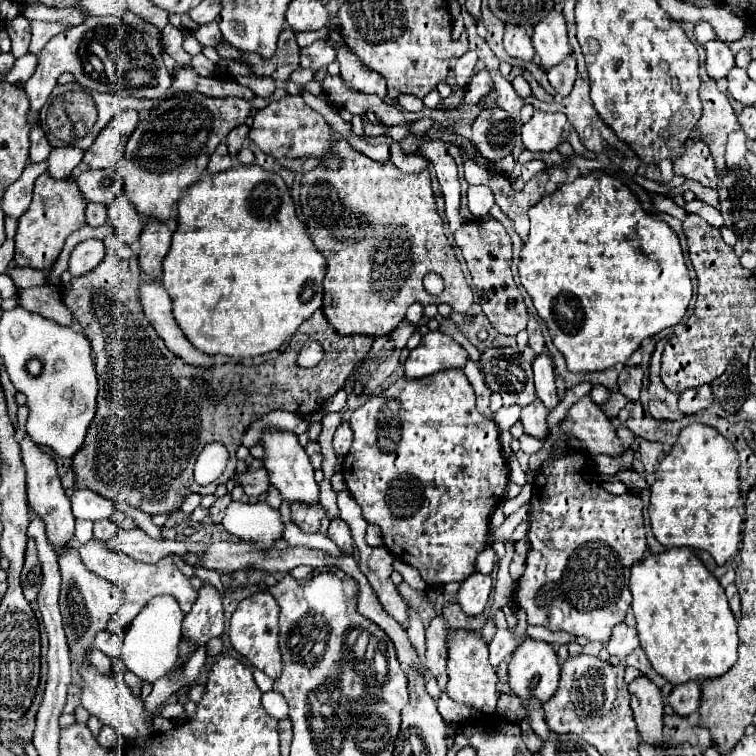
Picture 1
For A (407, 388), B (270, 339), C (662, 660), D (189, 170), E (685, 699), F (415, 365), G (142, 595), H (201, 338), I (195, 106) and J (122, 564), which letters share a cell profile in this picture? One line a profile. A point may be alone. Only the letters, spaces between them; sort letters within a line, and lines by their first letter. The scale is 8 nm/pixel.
A
B H
C
D I
E
F
G J

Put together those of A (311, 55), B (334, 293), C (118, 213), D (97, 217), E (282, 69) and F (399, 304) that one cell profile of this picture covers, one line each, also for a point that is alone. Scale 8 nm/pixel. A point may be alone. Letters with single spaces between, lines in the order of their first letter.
A
B F
C
D
E

